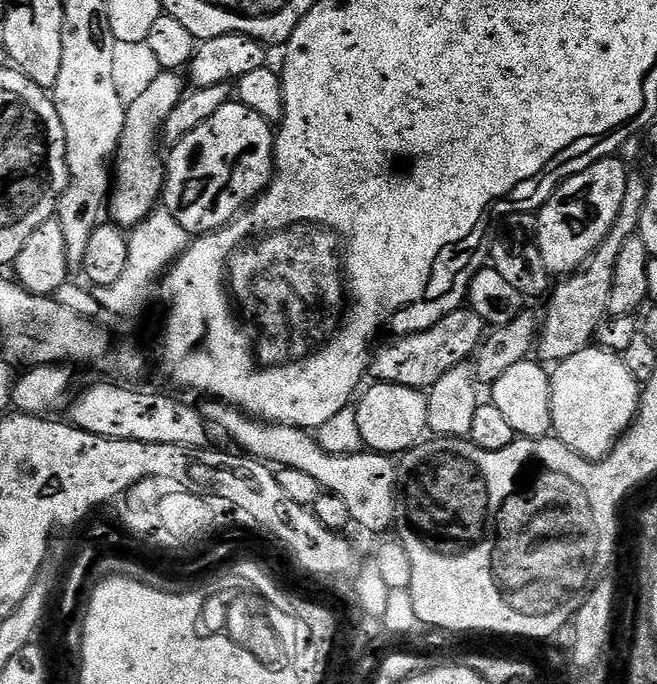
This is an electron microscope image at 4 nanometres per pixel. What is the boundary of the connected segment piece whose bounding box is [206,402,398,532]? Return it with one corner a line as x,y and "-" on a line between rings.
212,402
206,416
237,444
241,453
261,462
271,462
280,468
303,470
304,473
318,478
321,489
332,492
350,510
352,524
361,524
368,532
384,532
396,523
396,489
398,487
398,464
391,455
371,450
351,452
349,456
334,456
322,450
311,431
291,428
288,424
269,424
261,422
239,408
223,402

